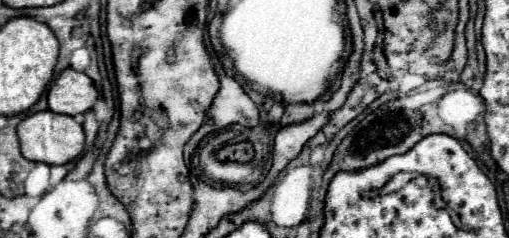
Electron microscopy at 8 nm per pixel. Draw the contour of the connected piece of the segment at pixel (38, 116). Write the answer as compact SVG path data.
M51 110L35 112L19 122L17 126L19 142L21 142L21 154L27 160L33 162L45 162L45 164L67 164L75 160L85 146L85 134L81 124L73 120L73 116L67 114L55 114Z

